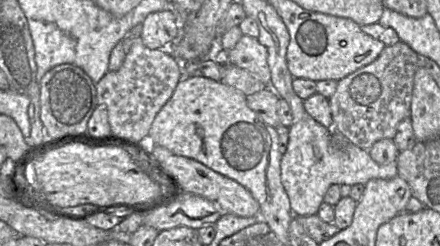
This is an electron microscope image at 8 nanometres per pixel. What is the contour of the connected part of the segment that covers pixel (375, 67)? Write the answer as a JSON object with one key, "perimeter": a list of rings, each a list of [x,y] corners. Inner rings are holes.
{"perimeter":[[[399,41],[392,46],[386,46],[371,64],[340,80],[336,92],[329,98],[333,131],[342,134],[351,143],[367,151],[379,140],[394,139],[399,123],[411,115],[414,76],[421,65],[421,59],[408,44]]]}

